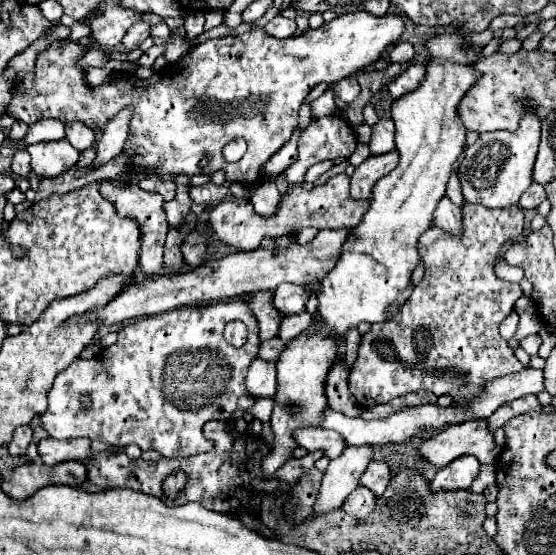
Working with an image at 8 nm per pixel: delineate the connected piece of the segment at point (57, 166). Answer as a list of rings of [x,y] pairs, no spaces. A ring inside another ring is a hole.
[[[67,139],[35,143],[27,151],[31,155],[31,171],[37,177],[57,177],[79,161],[79,151]]]

